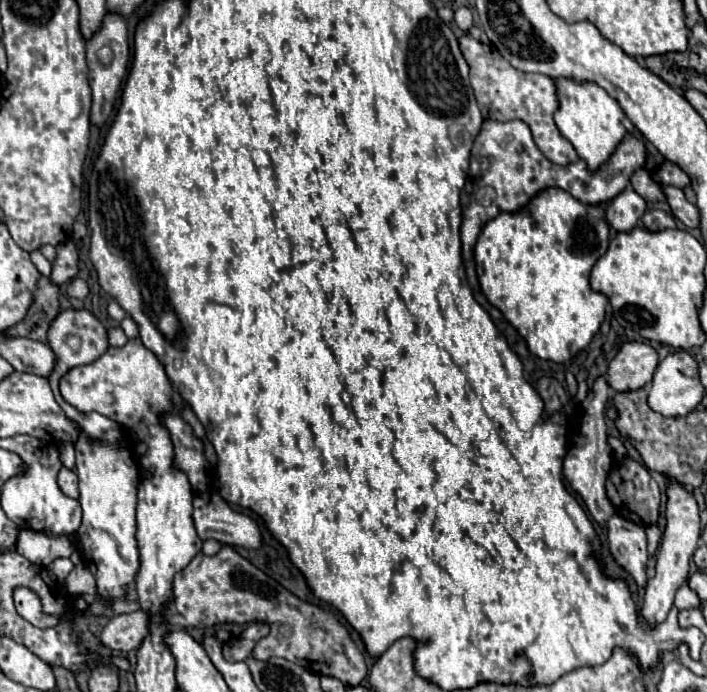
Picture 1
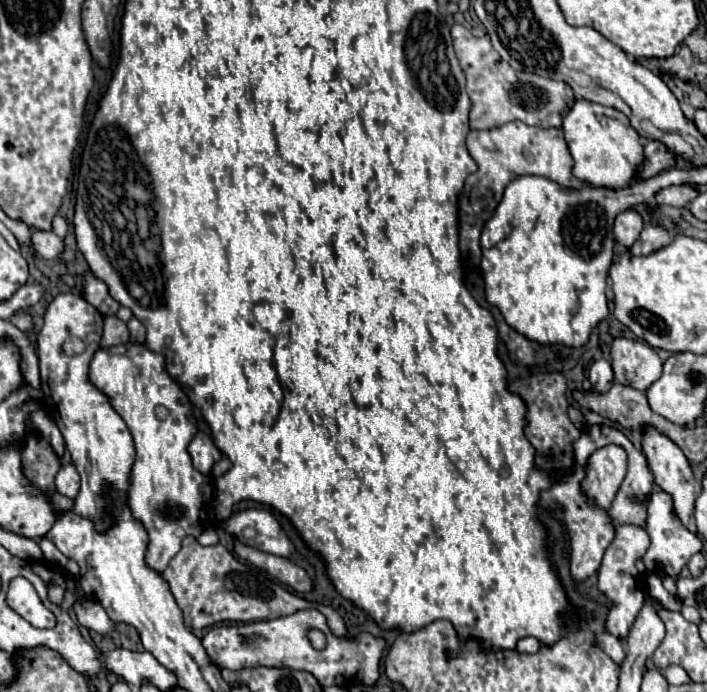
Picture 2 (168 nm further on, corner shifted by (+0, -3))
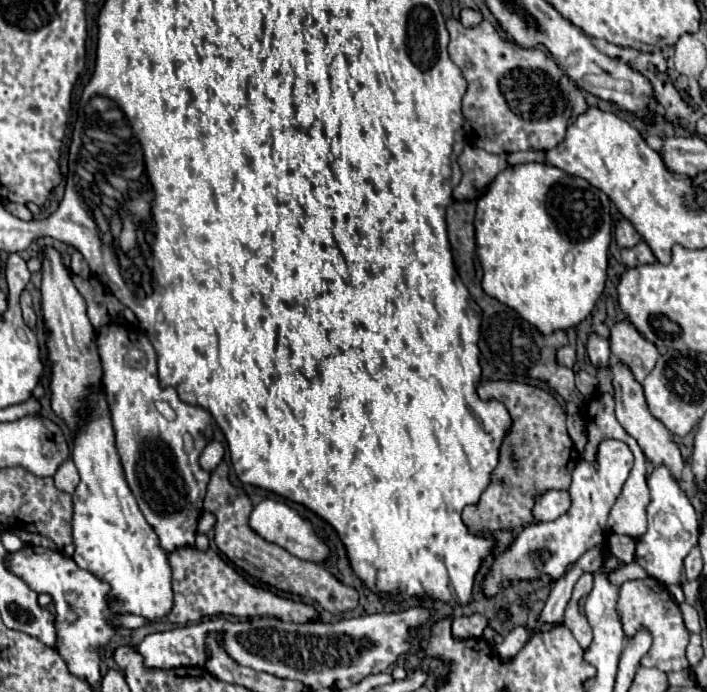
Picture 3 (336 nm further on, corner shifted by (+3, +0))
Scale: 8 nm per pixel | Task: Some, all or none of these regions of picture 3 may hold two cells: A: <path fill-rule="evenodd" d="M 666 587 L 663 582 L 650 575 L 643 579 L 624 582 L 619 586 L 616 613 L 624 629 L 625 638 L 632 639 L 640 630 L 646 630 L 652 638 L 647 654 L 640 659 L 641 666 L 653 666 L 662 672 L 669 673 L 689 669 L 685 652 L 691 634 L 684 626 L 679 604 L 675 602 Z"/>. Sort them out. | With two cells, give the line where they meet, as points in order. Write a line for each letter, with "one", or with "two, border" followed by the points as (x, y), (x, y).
A: one

